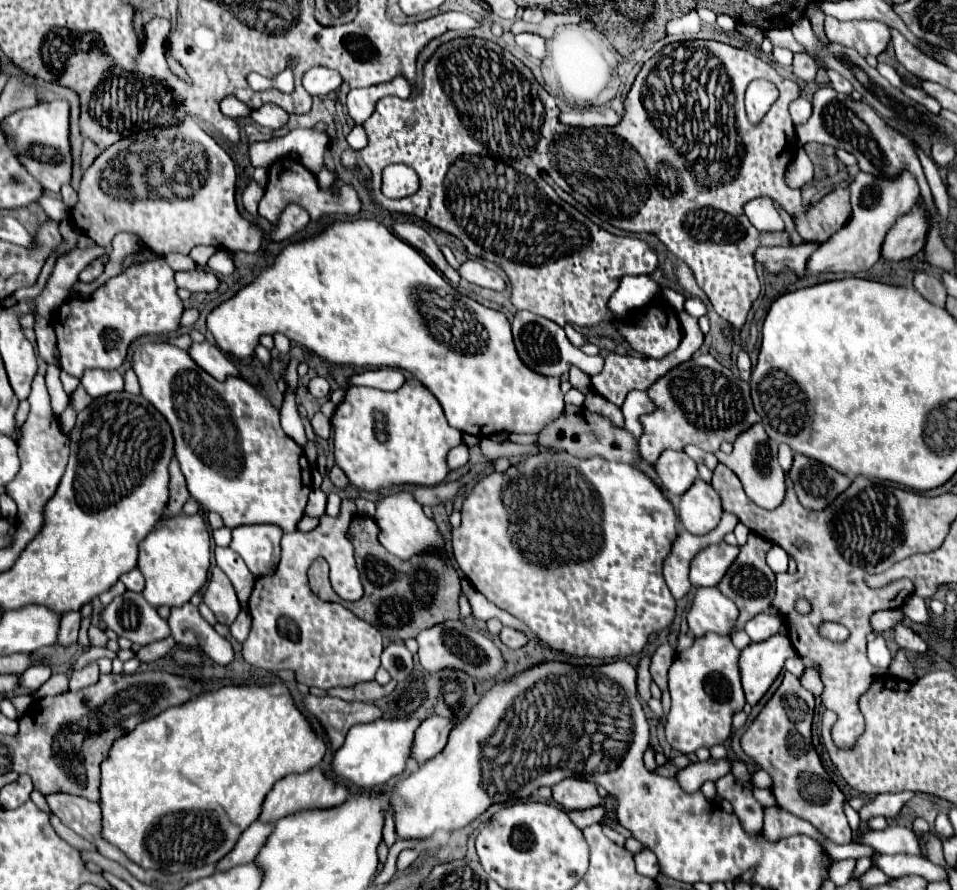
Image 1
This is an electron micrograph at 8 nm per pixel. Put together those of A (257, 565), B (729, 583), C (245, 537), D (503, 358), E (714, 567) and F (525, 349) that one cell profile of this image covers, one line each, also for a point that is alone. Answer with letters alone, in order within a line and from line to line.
A C
B
D
E
F

